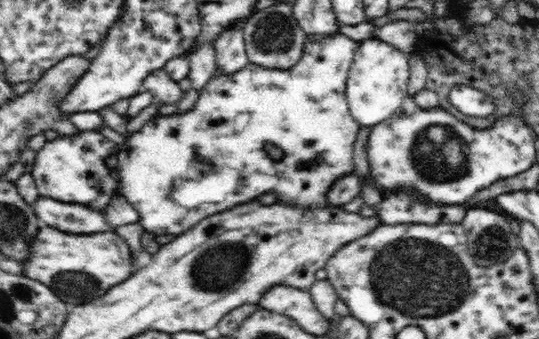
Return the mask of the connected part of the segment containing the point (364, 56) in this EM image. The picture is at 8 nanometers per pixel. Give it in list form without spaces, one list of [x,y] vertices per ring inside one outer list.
[[[367,39],[359,43],[351,69],[348,72],[346,96],[351,116],[361,127],[376,126],[394,116],[401,109],[404,99],[408,96],[409,59],[409,53],[401,52],[399,49],[395,49],[395,46],[391,43],[383,42],[381,39]]]

